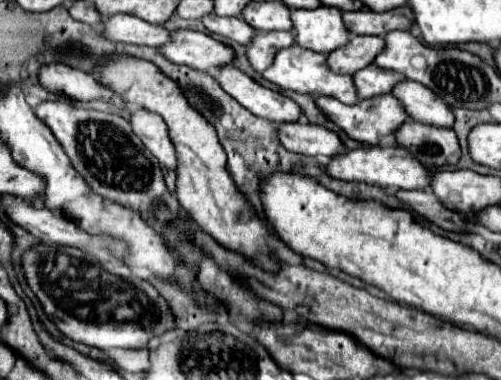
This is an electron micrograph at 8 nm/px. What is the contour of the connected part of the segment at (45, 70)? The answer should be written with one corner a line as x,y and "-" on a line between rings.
48,64
42,66
38,72
40,84
54,94
66,94
70,100
106,100
106,102
116,102
124,104
118,96
112,96
108,88
104,88
100,82
92,78
92,74
68,68
66,64

